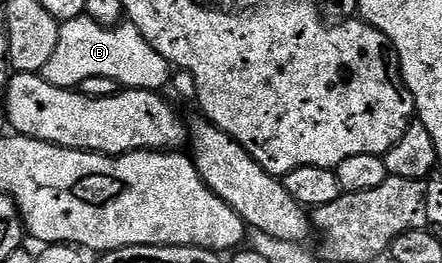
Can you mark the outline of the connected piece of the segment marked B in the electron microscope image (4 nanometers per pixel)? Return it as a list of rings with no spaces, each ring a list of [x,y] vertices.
[[[81,17],[63,20],[59,29],[58,46],[40,74],[47,83],[56,88],[68,90],[79,88],[80,83],[90,77],[106,77],[114,80],[124,89],[159,92],[164,89],[160,87],[166,86],[168,83],[168,71],[170,72],[170,65],[145,41],[142,33],[138,33],[138,29],[131,23],[124,21],[114,27],[103,27],[98,25],[98,21]]]

